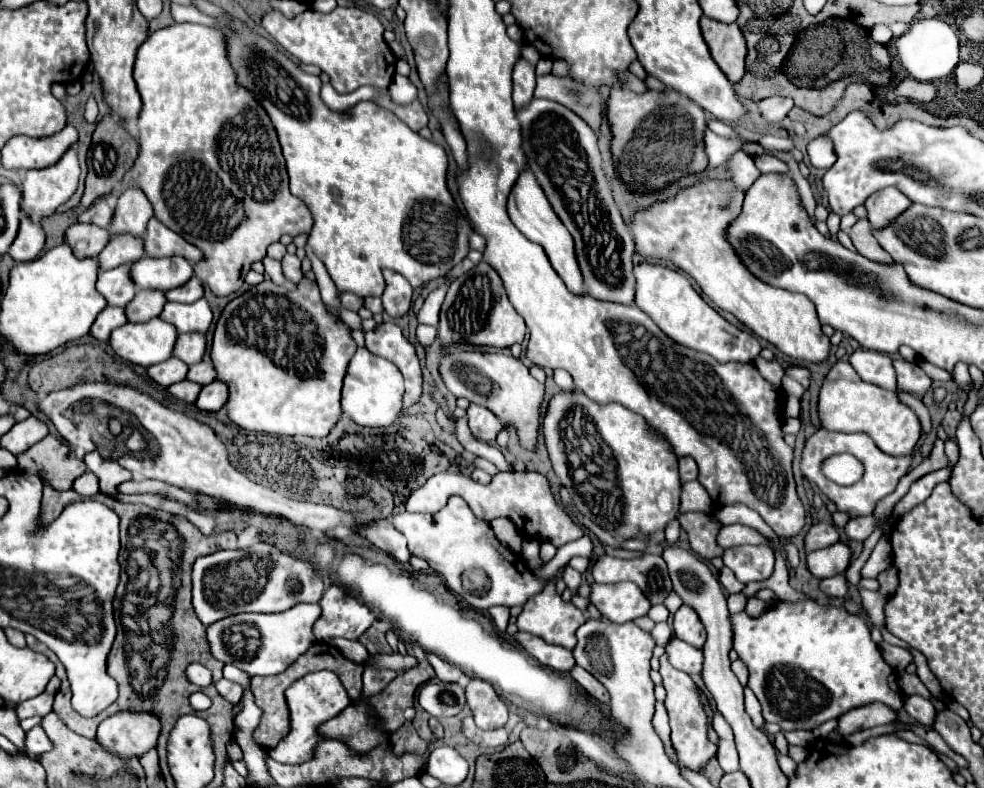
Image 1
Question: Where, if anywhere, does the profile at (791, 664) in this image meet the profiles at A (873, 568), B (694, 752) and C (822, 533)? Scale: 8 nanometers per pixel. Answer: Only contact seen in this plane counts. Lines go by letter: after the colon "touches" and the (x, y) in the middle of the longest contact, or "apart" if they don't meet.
A: apart
B: apart
C: apart

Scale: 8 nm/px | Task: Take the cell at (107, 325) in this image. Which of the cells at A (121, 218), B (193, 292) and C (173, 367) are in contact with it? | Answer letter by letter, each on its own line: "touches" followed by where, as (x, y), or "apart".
A: apart
B: apart
C: apart

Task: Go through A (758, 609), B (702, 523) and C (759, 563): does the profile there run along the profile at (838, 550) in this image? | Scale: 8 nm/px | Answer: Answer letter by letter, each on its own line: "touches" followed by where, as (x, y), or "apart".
A: apart
B: apart
C: apart

